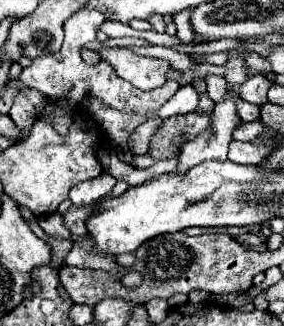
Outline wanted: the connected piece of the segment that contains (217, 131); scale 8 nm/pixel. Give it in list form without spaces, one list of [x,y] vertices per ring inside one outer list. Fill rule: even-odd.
[[[225,100],[225,102],[215,104],[213,116],[215,120],[211,120],[211,132],[183,146],[173,174],[185,174],[189,168],[193,168],[195,164],[201,164],[203,160],[225,160],[227,158],[229,142],[233,140],[231,132],[241,124],[237,110],[235,110],[235,102]]]

